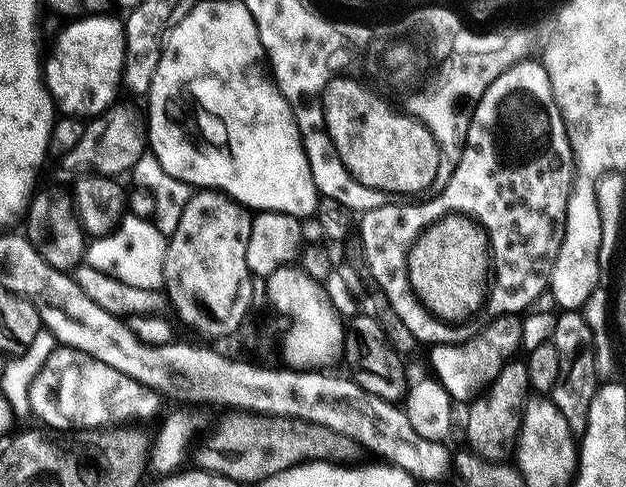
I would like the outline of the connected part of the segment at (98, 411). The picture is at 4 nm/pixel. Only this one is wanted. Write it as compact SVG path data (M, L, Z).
M57 347L54 352L46 359L46 363L42 363L42 371L38 371L38 375L34 375L34 383L30 383L30 399L28 405L31 416L36 416L38 420L45 421L43 423L52 431L87 431L89 429L102 429L105 427L119 427L125 423L144 423L140 421L148 421L160 409L161 394L155 389L143 385L138 379L130 379L130 375L124 375L122 371L116 371L114 367L108 367L106 363L102 363L102 359L94 359L90 355L86 355L77 349L66 349Z

